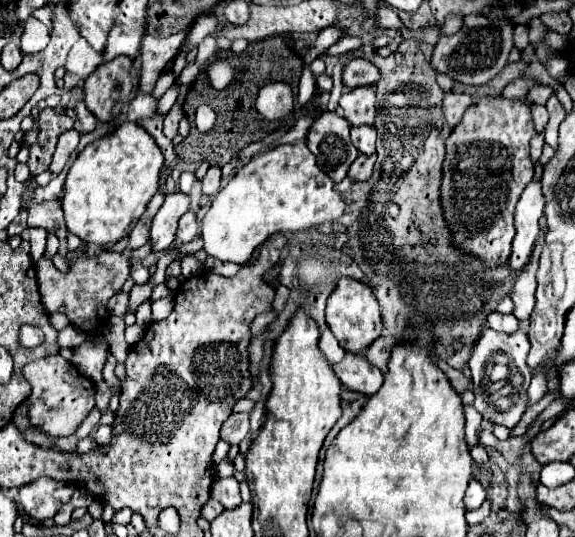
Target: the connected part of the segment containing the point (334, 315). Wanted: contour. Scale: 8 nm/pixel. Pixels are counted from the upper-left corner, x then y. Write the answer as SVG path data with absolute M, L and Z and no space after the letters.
M341 278L337 282L337 288L331 292L327 300L327 310L325 310L327 324L333 332L333 336L339 340L341 348L345 348L351 354L361 354L365 352L375 338L381 334L381 310L379 302L373 296L371 288L355 278Z

